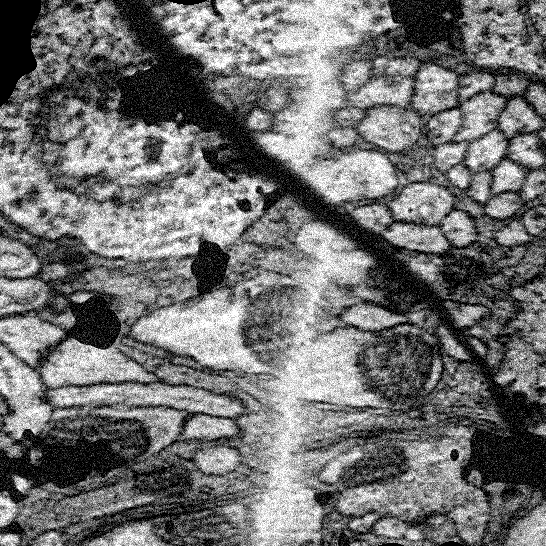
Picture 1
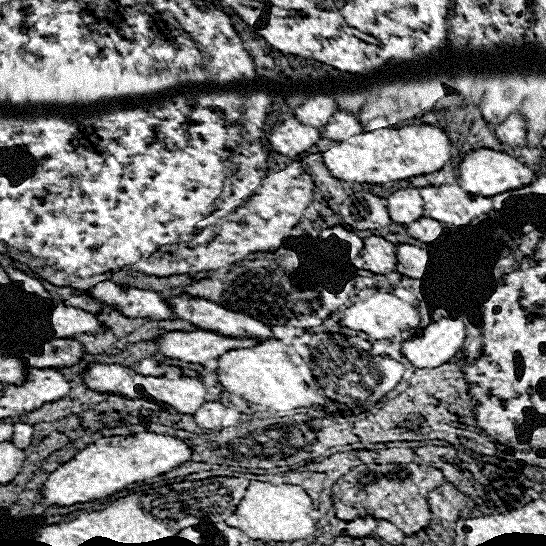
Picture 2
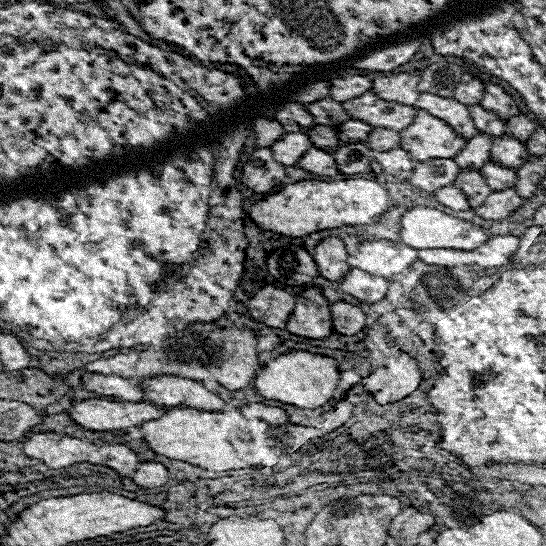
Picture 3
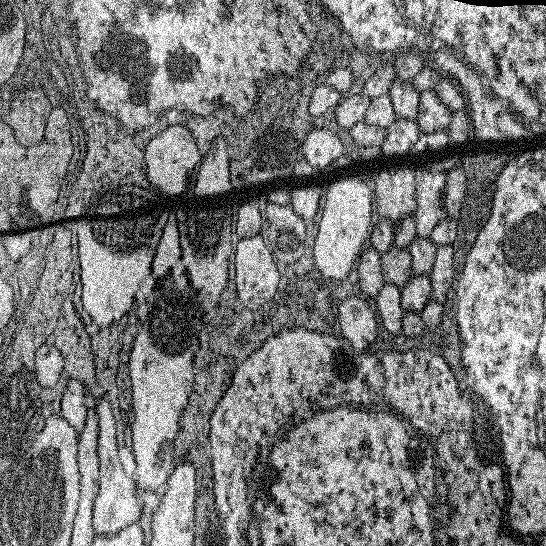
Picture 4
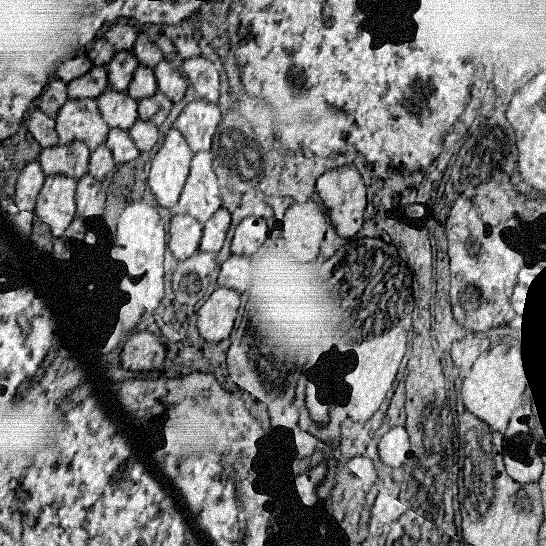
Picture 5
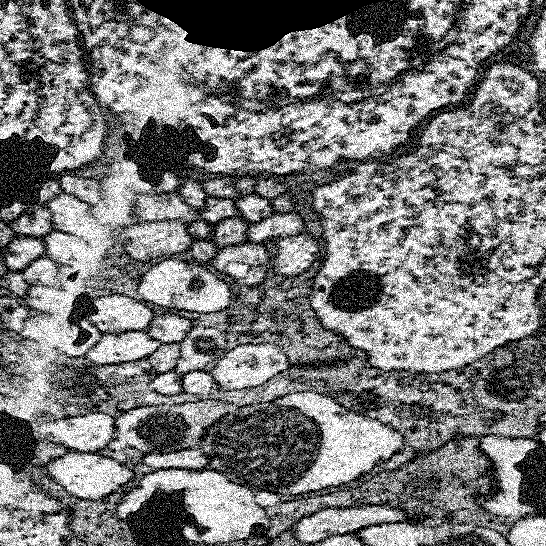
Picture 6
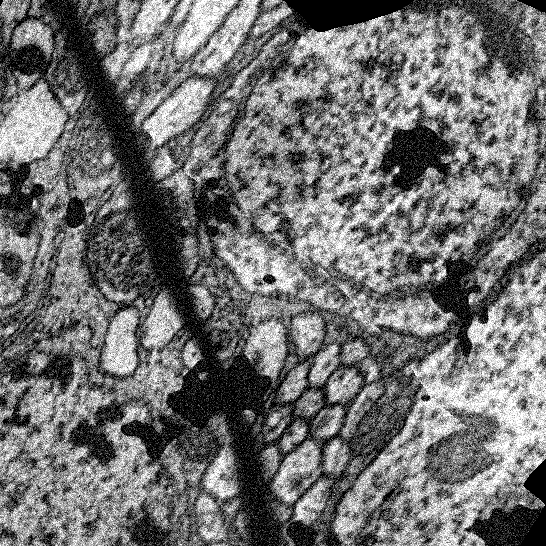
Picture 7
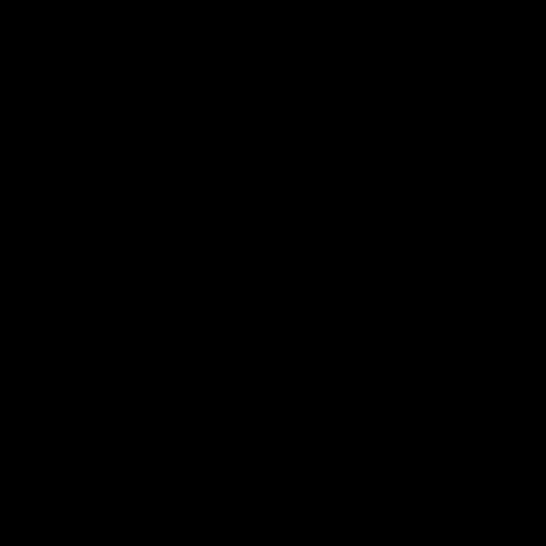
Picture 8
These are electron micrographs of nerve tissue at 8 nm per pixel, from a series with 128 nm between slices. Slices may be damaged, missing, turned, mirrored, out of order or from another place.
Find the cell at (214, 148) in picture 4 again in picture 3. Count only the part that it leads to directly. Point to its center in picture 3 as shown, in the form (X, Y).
(303, 380)

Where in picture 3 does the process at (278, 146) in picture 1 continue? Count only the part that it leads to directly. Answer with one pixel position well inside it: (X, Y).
(289, 149)

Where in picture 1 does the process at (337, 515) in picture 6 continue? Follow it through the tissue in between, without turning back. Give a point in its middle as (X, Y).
(193, 400)

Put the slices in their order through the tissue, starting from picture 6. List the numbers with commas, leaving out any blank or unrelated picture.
6, 1, 4, 5, 7, 2, 3

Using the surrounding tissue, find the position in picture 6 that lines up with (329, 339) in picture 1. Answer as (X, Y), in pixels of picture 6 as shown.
(242, 482)

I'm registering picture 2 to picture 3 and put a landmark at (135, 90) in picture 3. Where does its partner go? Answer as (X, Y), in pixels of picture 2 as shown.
(133, 22)

